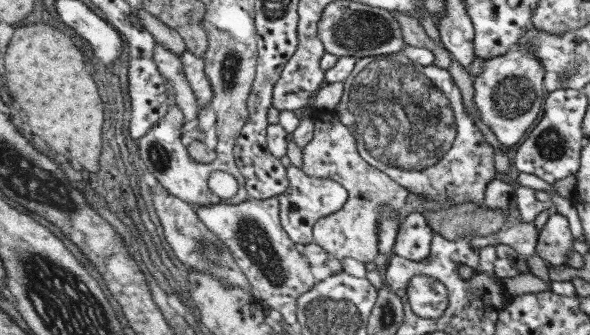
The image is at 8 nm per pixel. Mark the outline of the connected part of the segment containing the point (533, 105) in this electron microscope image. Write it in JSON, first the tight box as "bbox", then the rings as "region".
{"bbox":[473,46,545,147],"region":[[[515,46],[498,57],[486,59],[482,74],[473,77],[474,101],[481,120],[490,127],[502,147],[517,144],[538,119],[545,97],[544,67],[528,47]]]}

